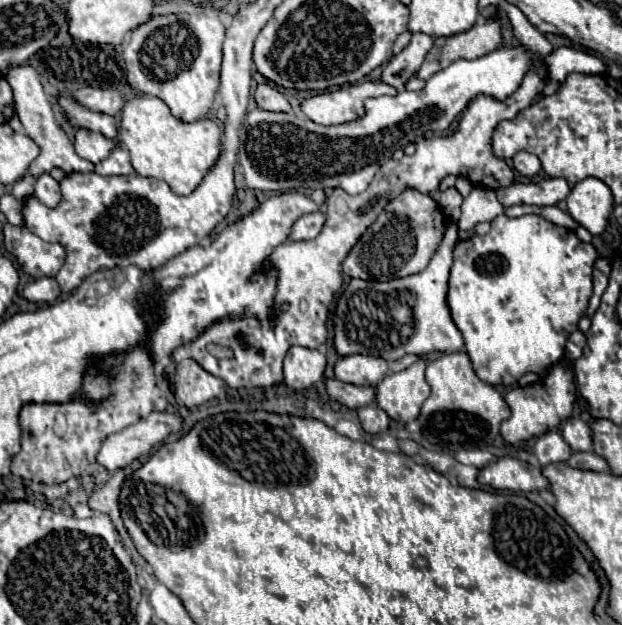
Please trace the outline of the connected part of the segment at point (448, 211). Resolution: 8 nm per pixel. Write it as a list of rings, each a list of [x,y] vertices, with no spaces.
[[[450,187],[450,189],[446,189],[444,193],[438,195],[438,205],[440,205],[440,209],[442,209],[442,213],[446,217],[450,217],[452,221],[458,221],[460,205],[462,205],[462,195],[454,187]]]

